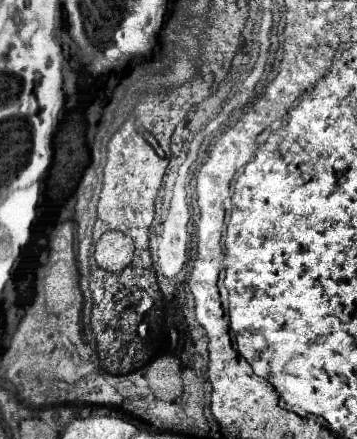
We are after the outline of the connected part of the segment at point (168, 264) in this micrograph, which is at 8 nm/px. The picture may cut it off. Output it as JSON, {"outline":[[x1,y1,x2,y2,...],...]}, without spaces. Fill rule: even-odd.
{"outline":[[172,200,156,246,158,268,166,278,174,278,188,260,188,216,188,206,182,200]]}

